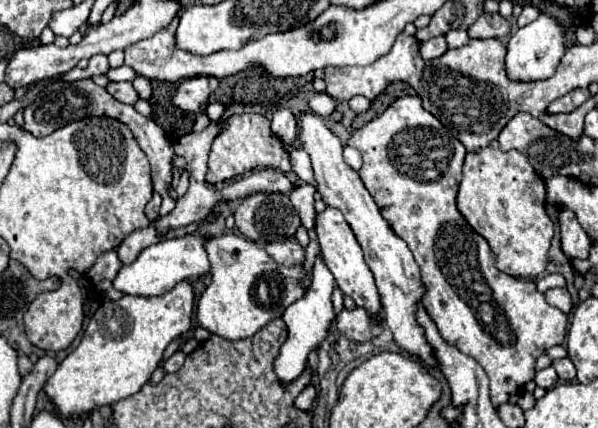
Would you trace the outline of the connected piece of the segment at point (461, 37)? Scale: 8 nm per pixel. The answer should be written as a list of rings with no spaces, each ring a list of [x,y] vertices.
[[[450,30],[444,38],[446,38],[446,42],[448,42],[450,48],[460,48],[460,46],[464,46],[470,40],[466,30]]]

